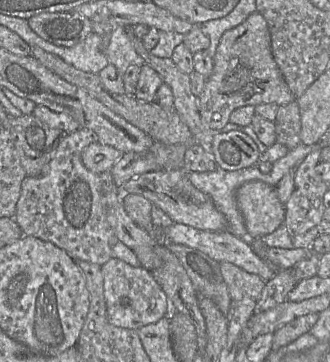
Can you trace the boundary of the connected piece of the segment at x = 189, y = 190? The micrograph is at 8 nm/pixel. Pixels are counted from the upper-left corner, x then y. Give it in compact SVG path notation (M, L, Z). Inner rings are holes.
M159 170L140 174L119 186L120 195L139 194L164 211L174 223L185 224L204 231L227 230L225 216L215 207L212 199L190 182L183 170Z

